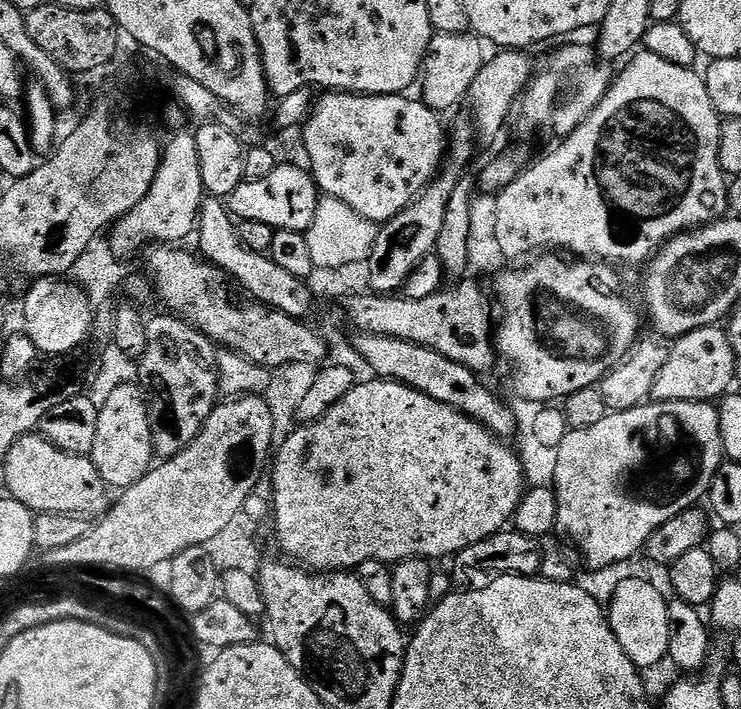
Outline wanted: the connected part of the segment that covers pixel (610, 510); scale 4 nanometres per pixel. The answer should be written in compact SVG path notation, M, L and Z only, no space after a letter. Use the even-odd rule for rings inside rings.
M691 400L690 402L645 402L625 412L609 412L602 422L590 426L586 430L570 430L566 438L556 449L558 462L552 489L556 493L556 532L564 535L565 541L570 542L571 547L582 557L583 563L589 569L610 566L612 563L622 562L623 559L639 557L643 553L644 545L648 543L650 534L658 530L670 518L682 514L686 509L699 505L708 495L708 487L719 470L720 465L725 463L724 447L722 446L722 434L720 433L720 413L717 405L702 400Z

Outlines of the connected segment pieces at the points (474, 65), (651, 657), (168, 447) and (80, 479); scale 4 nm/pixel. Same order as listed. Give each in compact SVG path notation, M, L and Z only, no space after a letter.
M471 31L462 34L442 34L433 35L430 46L426 46L424 62L420 65L420 75L418 77L419 99L424 105L433 108L435 112L447 114L451 108L456 108L460 103L465 103L467 94L474 86L474 78L484 68L486 55L484 56L485 45L479 36Z
M630 578L623 581L613 591L613 598L606 604L608 627L614 638L618 638L618 646L634 662L634 666L641 670L652 668L655 664L665 663L669 645L669 623L667 610L669 601L654 590L648 582Z
M175 314L163 315L147 321L146 350L138 357L137 364L140 365L136 368L136 376L140 379L139 387L149 397L152 395L160 403L156 405L153 403L150 408L153 417L160 416L160 420L157 417L150 419L152 451L157 457L167 458L178 455L190 442L194 442L194 438L202 430L206 418L210 418L210 414L216 409L221 393L219 374L216 369L217 345L213 344L207 336L203 336L189 321Z
M29 434L18 438L2 461L7 495L22 502L33 514L37 512L61 512L71 516L99 518L110 507L110 489L98 474L91 458L75 456L58 450L43 436Z

